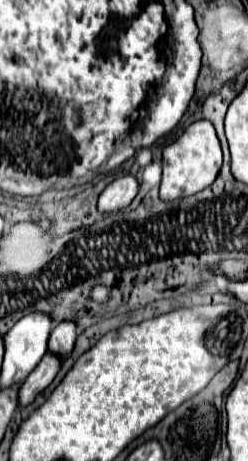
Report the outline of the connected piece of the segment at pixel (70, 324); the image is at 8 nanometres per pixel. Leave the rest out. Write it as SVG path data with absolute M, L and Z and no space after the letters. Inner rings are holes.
M63 321L59 323L51 335L49 335L49 349L55 351L57 355L69 355L73 351L77 337L77 323L75 321Z

